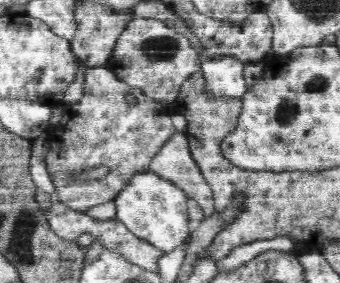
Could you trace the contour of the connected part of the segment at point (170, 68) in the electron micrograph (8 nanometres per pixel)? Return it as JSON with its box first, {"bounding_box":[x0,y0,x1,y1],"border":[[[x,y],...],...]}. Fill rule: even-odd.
{"bounding_box":[107,16,202,104],"border":[[[134,16],[121,34],[116,54],[107,66],[131,86],[139,86],[147,96],[167,104],[176,100],[185,79],[202,64],[202,56],[195,52],[184,34],[157,19]]]}

